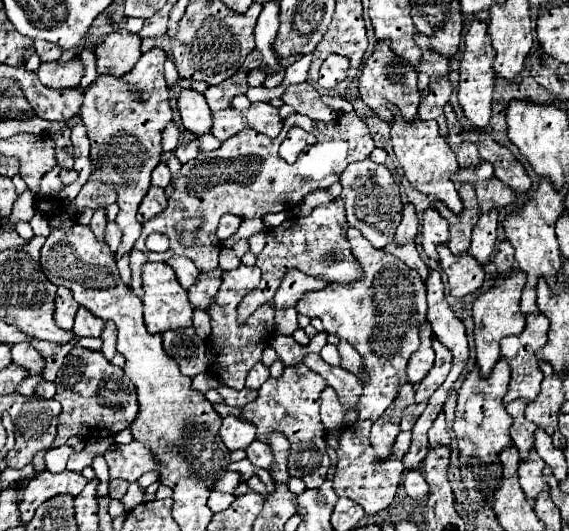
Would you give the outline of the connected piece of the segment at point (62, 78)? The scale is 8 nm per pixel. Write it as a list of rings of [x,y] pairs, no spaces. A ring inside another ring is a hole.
[[[79,57],[67,61],[65,65],[43,63],[39,69],[39,77],[47,87],[77,87],[83,77],[83,65]],[[43,73],[45,73],[45,79],[43,79]]]

